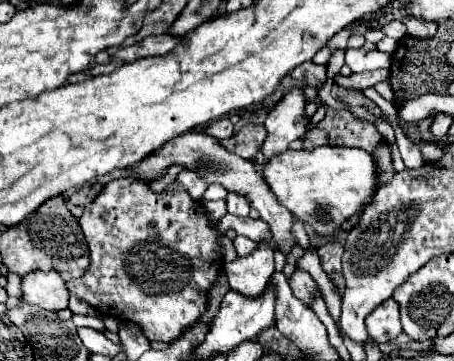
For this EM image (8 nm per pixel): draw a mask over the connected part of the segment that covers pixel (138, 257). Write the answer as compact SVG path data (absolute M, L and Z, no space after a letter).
M122 177L114 179L104 189L98 193L98 197L84 207L82 217L78 219L80 227L84 231L88 249L90 249L90 267L88 271L74 279L66 281L56 275L56 271L32 271L22 277L22 291L24 291L24 301L40 305L50 311L60 311L68 307L68 297L74 295L88 305L92 305L98 313L102 315L116 315L118 319L122 317L124 321L136 323L144 335L150 341L164 341L170 343L182 335L182 331L190 325L196 323L206 307L208 307L208 291L216 277L222 271L222 257L220 257L220 239L228 229L238 229L246 227L246 231L254 231L254 241L260 243L268 241L274 251L278 246L273 240L270 227L262 219L252 219L252 217L238 217L232 213L226 213L216 225L210 221L204 205L196 199L192 199L184 189L176 187L174 183L164 189L162 193L150 191L146 181L138 181L132 177Z

